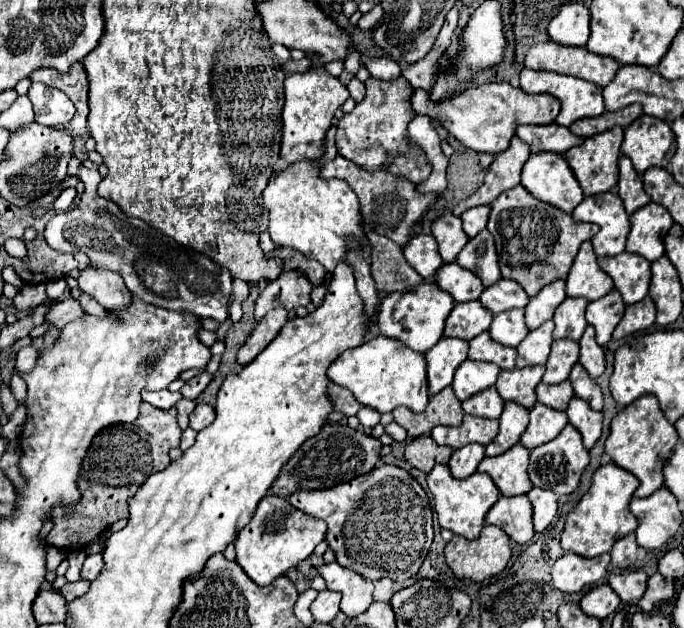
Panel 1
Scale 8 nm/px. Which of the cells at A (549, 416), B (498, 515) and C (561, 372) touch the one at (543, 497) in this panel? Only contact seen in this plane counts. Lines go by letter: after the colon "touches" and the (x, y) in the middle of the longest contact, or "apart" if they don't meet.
A: apart
B: touches (531, 512)
C: apart

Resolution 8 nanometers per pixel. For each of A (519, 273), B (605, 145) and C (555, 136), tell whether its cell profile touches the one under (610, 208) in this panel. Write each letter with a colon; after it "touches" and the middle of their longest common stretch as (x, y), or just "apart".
A: touches (587, 222)
B: touches (599, 192)
C: apart

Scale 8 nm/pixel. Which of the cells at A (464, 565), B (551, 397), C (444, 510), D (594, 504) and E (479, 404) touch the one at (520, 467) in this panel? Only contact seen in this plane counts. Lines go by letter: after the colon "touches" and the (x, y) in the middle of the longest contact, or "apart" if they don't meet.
A: apart
B: apart
C: touches (491, 480)
D: apart
E: apart

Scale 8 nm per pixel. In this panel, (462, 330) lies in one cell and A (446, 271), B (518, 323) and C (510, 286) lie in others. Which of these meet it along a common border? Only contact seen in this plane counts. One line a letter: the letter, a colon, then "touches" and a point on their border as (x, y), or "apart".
A: touches (467, 301)
B: touches (491, 322)
C: touches (485, 307)

